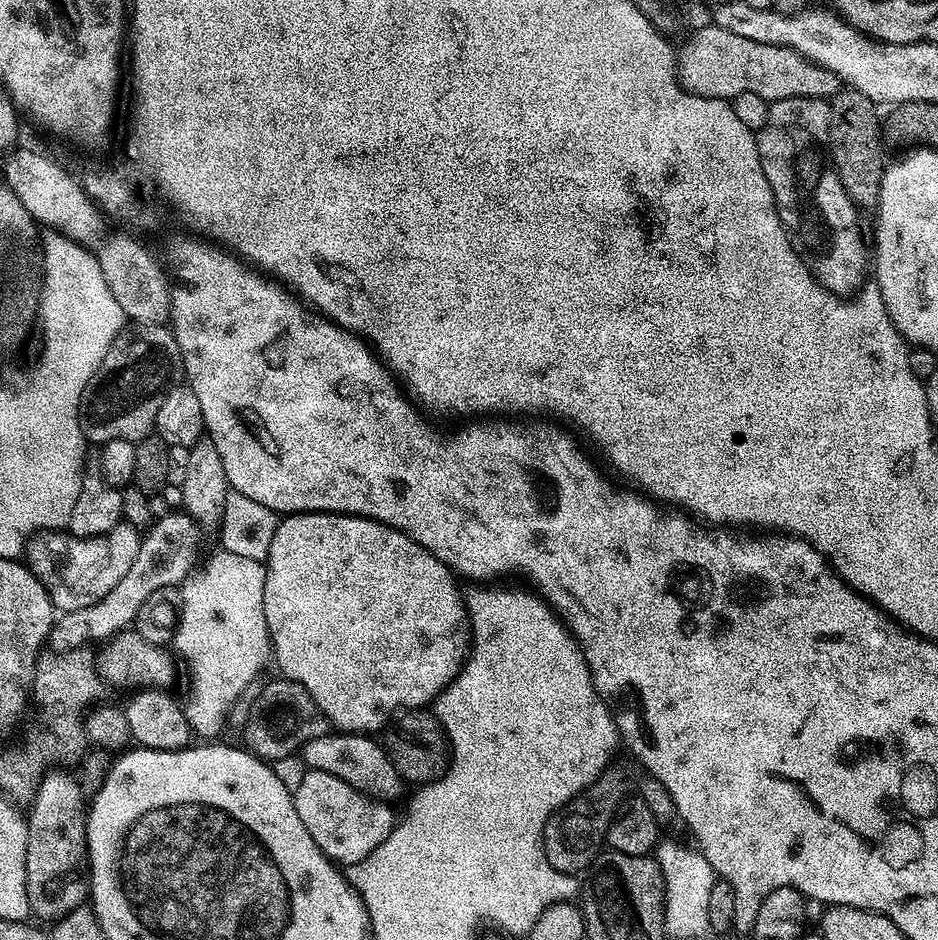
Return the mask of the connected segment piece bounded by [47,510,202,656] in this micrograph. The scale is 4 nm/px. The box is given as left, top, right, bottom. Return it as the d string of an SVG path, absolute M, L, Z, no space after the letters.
M172 510L162 518L157 519L141 539L138 555L126 572L125 577L118 582L93 606L81 610L61 613L52 627L47 639L49 649L52 648L58 656L72 652L91 641L107 641L120 631L125 631L136 619L139 607L163 586L181 585L186 577L194 572L199 563L200 546L202 544L201 523L184 510Z

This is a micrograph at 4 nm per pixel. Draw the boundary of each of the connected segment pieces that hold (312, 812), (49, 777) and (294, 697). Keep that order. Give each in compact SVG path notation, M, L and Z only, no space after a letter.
M308 770L303 773L300 785L295 785L292 801L302 818L302 826L314 838L329 860L340 866L360 864L375 848L382 846L396 827L397 813L392 813L391 803L360 792L350 782L326 774L322 770Z
M64 770L44 773L35 796L30 801L26 819L26 892L35 919L55 922L90 896L88 863L88 808L77 777Z
M277 678L260 692L252 704L251 751L268 762L277 762L283 756L299 753L307 740L328 735L330 725L326 714L310 698L310 694L298 682Z

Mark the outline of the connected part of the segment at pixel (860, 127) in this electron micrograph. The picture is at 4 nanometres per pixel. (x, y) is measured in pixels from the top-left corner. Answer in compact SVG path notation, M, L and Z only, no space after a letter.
M846 90L831 101L830 107L832 113L828 123L826 148L829 153L832 151L832 160L836 163L834 165L836 177L842 182L846 194L852 199L857 209L875 209L880 203L880 187L882 186L882 178L886 167L886 159L884 160L884 144L886 145L886 140L882 135L882 116L876 113L876 108L878 108L877 101L866 98L866 94L861 92Z

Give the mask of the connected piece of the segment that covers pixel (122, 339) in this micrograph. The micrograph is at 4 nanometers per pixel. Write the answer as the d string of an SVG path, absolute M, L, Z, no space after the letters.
M133 323L114 338L102 366L80 399L80 429L89 445L115 440L145 440L153 435L165 392L181 379L184 359L176 333L163 324Z

